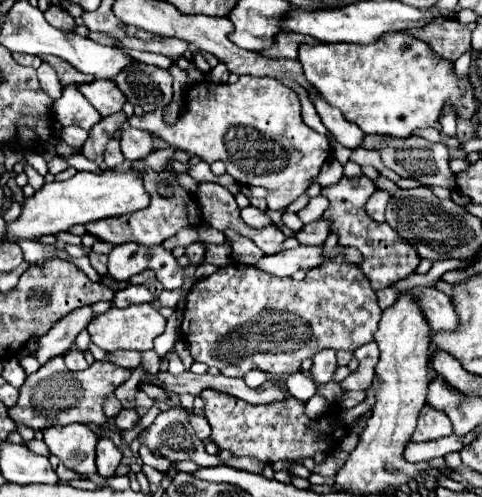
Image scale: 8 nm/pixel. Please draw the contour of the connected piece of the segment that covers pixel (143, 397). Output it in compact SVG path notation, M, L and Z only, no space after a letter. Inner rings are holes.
M139 392L139 394L137 394L137 408L135 408L137 414L139 414L139 422L137 422L137 424L141 424L141 418L147 414L147 410L149 410L153 404L155 404L155 400L149 398L145 392Z

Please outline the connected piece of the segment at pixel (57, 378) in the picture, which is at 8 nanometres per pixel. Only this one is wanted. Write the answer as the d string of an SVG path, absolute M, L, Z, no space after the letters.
M63 356L51 358L37 372L25 378L25 384L19 388L19 400L9 408L9 416L15 422L21 422L33 430L43 430L49 426L67 426L67 424L87 424L105 428L107 416L103 414L103 404L109 394L113 394L127 378L131 370L121 368L113 362L93 362L83 372L67 370Z

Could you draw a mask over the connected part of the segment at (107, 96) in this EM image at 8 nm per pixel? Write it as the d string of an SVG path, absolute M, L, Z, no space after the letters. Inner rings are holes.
M93 80L91 84L81 84L79 90L101 116L121 112L125 104L125 96L119 92L119 88L115 88L115 82L111 80Z

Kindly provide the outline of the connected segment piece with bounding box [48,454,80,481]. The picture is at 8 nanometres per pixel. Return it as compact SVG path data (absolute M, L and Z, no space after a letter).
M50 454L48 458L60 480L69 481L72 479L80 478L79 474L73 472L72 470L67 469L56 456Z

